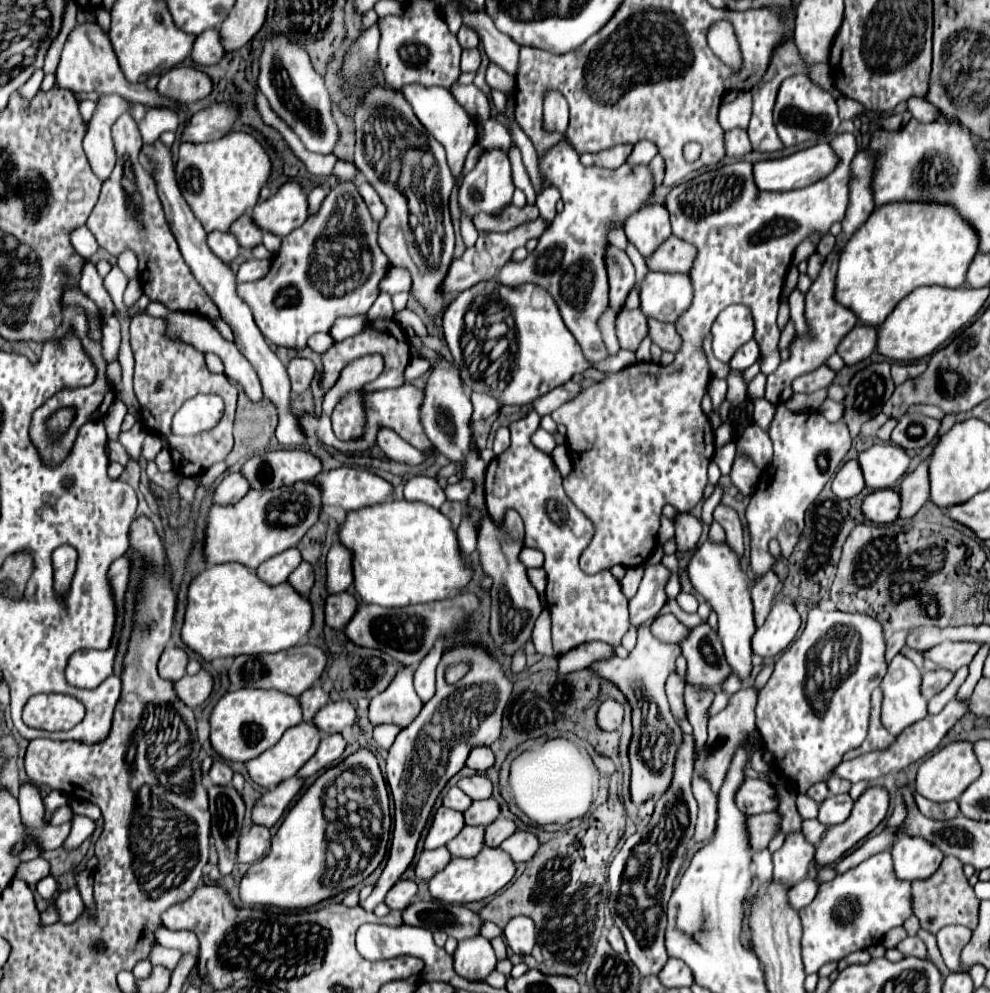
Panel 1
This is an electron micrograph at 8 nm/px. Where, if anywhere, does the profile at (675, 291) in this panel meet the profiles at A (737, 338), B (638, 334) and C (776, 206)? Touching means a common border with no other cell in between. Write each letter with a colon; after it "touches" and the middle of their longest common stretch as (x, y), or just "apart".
A: apart
B: touches (643, 313)
C: touches (692, 298)

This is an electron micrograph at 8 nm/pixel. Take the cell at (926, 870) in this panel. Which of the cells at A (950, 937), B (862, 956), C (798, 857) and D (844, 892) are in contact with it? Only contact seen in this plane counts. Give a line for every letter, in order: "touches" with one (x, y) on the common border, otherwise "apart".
A: apart
B: apart
C: apart
D: touches (893, 869)

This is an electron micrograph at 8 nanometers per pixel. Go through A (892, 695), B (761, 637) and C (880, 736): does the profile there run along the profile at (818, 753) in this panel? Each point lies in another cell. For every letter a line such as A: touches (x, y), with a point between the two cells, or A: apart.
A: touches (885, 674)
B: touches (786, 648)
C: touches (866, 726)

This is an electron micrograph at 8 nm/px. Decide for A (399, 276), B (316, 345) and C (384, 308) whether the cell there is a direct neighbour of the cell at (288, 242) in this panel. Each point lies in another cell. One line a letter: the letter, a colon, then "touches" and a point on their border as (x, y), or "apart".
A: touches (382, 278)
B: touches (314, 334)
C: touches (373, 303)

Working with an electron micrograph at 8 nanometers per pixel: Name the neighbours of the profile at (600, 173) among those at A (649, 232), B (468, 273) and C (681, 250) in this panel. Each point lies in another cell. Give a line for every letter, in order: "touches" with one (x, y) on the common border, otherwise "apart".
A: touches (635, 213)
B: touches (501, 267)
C: apart

